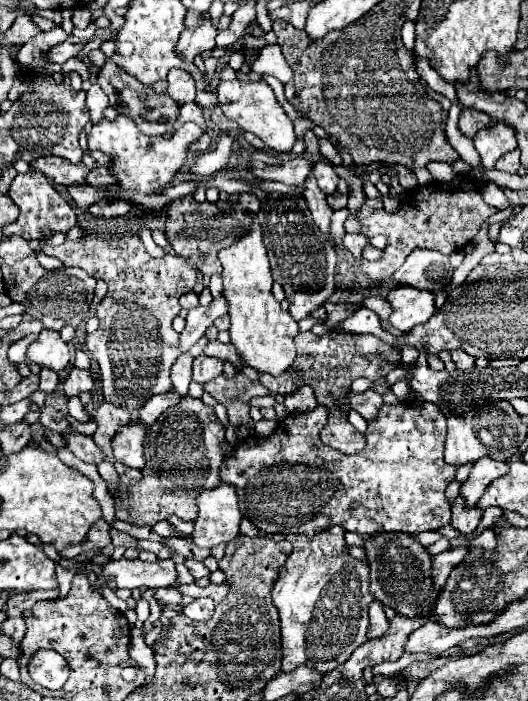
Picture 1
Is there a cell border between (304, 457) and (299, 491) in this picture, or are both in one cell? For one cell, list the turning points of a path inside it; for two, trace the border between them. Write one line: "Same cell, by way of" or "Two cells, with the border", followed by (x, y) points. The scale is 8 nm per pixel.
Same cell, by way of (310, 470)

